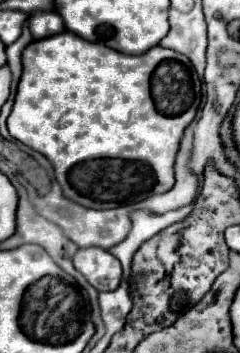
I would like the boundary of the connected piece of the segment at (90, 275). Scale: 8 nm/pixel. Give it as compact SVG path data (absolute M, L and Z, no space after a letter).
M84 248L78 250L72 258L74 268L98 290L108 292L116 290L122 276L122 266L108 250L102 248Z

